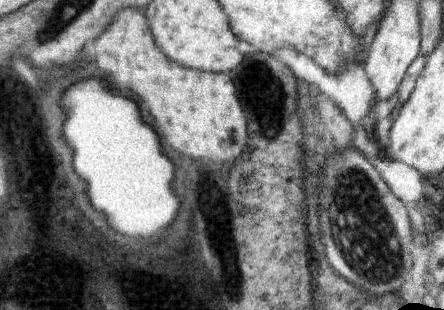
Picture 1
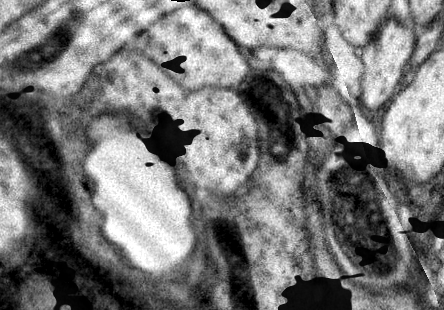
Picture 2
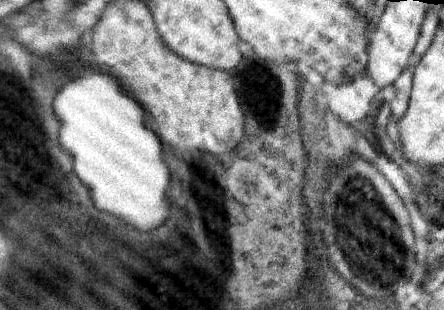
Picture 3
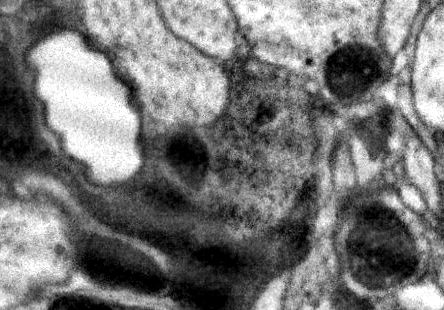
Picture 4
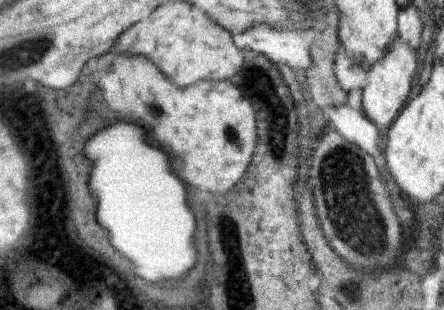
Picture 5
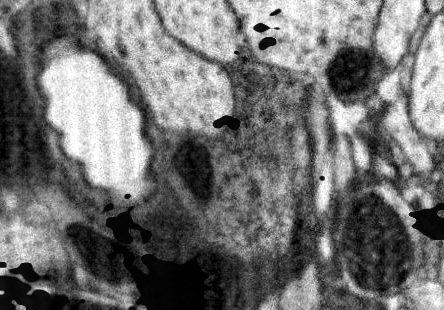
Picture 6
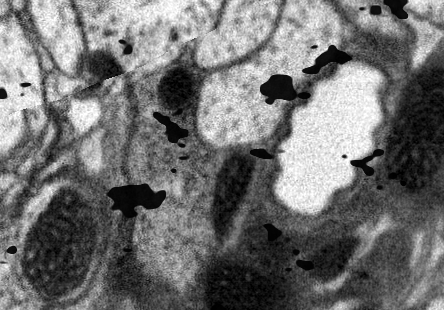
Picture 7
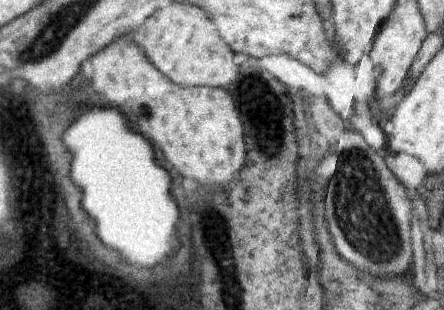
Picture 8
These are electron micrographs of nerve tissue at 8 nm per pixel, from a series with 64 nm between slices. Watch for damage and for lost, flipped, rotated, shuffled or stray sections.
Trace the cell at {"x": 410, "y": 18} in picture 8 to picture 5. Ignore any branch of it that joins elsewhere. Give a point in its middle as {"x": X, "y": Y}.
{"x": 390, "y": 81}

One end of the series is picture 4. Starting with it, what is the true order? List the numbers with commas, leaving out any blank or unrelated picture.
4, 6, 7, 3, 1, 8, 2, 5

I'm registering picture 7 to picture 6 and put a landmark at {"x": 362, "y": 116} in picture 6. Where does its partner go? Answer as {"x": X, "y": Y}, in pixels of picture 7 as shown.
{"x": 71, "y": 120}

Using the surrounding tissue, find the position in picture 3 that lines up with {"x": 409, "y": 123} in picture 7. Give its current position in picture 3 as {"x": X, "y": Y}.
{"x": 24, "y": 119}

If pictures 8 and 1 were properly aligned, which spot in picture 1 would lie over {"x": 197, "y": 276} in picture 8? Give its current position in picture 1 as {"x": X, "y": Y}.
{"x": 201, "y": 264}

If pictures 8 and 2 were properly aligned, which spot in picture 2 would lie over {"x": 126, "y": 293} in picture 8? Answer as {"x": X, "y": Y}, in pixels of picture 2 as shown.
{"x": 135, "y": 292}

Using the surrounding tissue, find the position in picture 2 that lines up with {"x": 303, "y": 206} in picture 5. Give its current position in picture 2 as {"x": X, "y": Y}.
{"x": 308, "y": 217}

